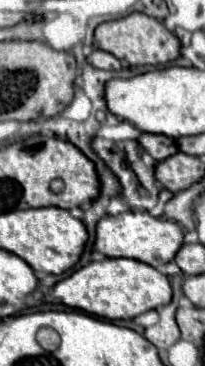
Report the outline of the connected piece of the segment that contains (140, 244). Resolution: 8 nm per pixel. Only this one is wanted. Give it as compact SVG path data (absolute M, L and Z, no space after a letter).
M132 210L116 216L104 216L96 224L96 240L94 250L104 254L106 258L132 258L150 266L164 266L174 258L182 244L184 230L178 222L170 222L164 218L154 218L148 212Z

